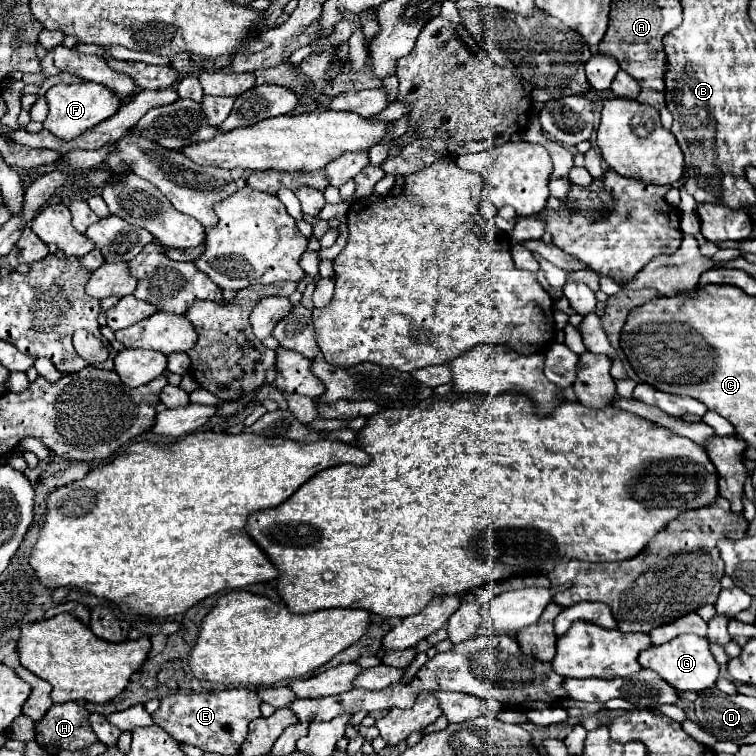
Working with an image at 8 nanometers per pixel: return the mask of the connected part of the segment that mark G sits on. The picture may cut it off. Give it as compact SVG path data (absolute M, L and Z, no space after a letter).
M679 635L669 643L663 643L659 647L649 647L647 651L641 651L639 663L643 669L651 669L659 673L669 685L675 685L679 691L703 691L715 685L719 677L719 665L713 659L713 653L709 649L709 641L699 635Z

